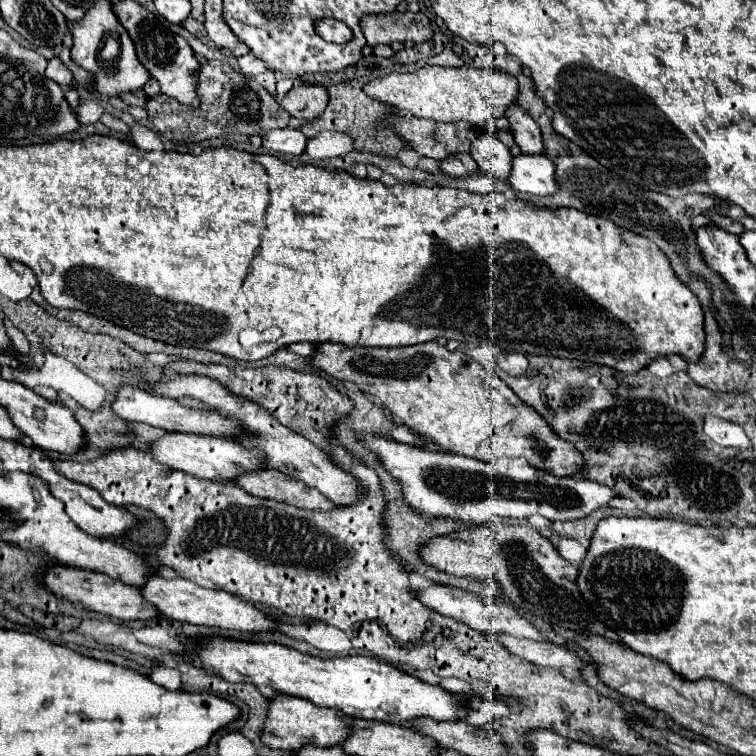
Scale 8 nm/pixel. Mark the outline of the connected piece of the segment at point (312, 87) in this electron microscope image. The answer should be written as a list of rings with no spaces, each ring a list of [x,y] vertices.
[[[300,84],[292,88],[280,104],[294,118],[314,120],[324,112],[328,104],[328,92],[318,84]]]

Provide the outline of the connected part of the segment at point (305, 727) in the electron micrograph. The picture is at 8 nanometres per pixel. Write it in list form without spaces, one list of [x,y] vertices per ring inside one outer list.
[[[276,696],[270,700],[268,716],[266,716],[266,728],[262,732],[262,742],[270,748],[280,750],[300,750],[302,746],[336,746],[346,740],[346,734],[352,734],[354,718],[342,714],[340,710],[332,708],[320,708],[312,702],[306,702],[304,698],[292,698],[292,696]]]

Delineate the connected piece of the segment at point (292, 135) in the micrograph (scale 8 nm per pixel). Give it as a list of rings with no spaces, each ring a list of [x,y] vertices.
[[[282,128],[282,130],[270,130],[262,136],[262,146],[266,150],[272,150],[276,154],[292,154],[300,156],[306,150],[306,136],[302,130],[294,128]]]

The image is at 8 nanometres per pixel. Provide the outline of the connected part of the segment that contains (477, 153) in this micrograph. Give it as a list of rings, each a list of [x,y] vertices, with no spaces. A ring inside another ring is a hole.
[[[484,132],[480,138],[472,144],[470,156],[476,160],[476,164],[498,180],[508,180],[510,168],[512,168],[512,154],[510,150],[496,138],[494,132]]]

